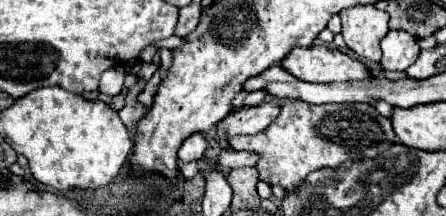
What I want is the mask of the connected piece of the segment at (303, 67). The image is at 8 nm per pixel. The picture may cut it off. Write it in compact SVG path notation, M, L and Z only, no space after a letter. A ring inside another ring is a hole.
M326 45L292 49L282 61L282 67L306 83L366 81L366 77L372 77L364 63Z

